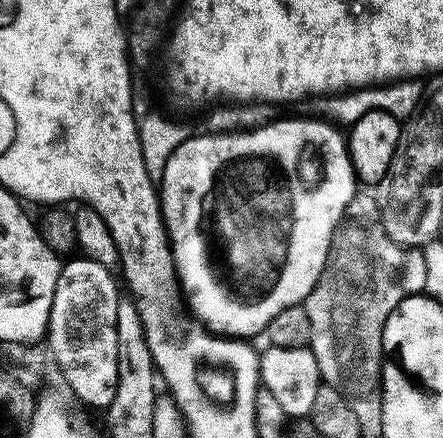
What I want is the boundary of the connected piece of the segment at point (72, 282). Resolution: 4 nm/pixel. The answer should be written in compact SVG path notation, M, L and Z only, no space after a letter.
M77 256L60 268L52 307L48 313L46 342L52 345L51 357L62 368L70 388L89 407L107 408L114 400L118 368L118 304L122 297L116 291L113 271L93 258Z

